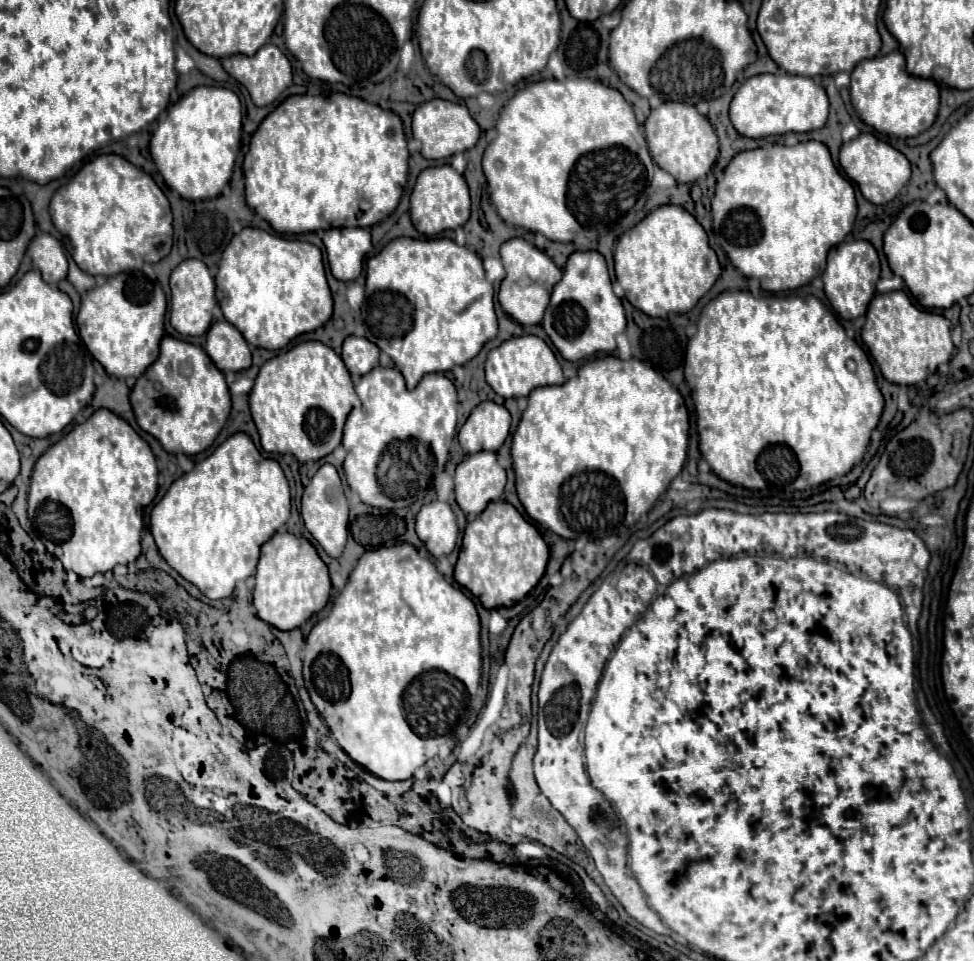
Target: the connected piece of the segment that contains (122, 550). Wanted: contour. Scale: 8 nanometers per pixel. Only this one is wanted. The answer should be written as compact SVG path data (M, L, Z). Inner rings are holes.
M98 409L36 461L28 495L28 511L34 513L32 525L48 551L62 561L64 569L72 569L80 577L112 571L120 563L136 561L141 554L142 507L154 501L156 479L156 457L150 445L122 417L108 409Z

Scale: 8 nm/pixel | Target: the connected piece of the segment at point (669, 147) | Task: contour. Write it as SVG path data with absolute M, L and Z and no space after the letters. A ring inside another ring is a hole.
M664 101L660 107L652 109L644 123L644 135L654 161L668 171L678 183L694 183L706 177L710 167L718 157L718 137L710 121L696 111L694 105Z

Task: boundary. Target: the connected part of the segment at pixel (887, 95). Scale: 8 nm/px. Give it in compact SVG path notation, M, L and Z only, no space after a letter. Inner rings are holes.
M900 49L864 59L852 71L850 99L860 119L880 133L896 137L916 137L924 133L938 115L940 93L932 79L918 79L904 71L904 55Z

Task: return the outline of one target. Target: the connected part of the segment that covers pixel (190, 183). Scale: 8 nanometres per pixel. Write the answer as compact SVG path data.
M198 85L178 103L171 104L167 117L157 126L150 153L166 185L184 199L200 201L222 193L232 177L242 135L242 105L234 91L226 87Z

